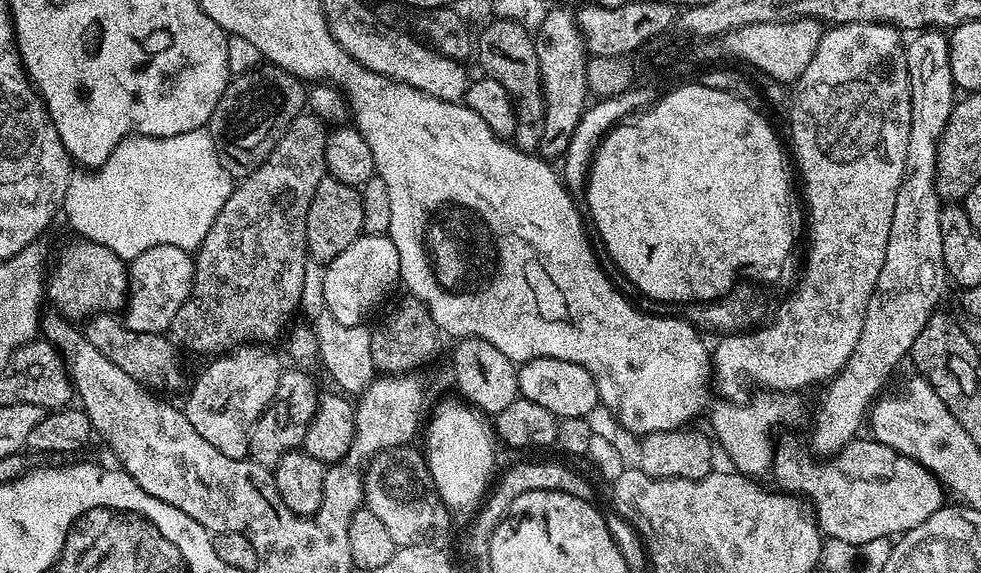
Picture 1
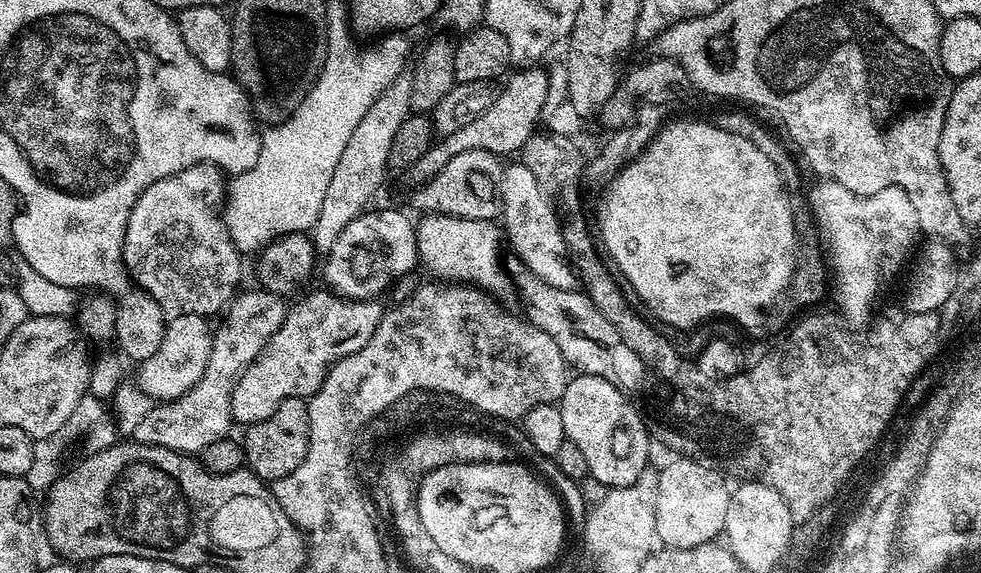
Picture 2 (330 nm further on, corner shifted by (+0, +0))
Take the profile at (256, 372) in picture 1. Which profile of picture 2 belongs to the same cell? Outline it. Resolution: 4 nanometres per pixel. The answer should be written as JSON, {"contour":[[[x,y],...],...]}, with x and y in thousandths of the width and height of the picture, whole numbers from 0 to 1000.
{"contour":[[[337,506],[329,508],[308,518],[303,538],[295,536],[285,574],[274,590],[261,630],[241,661],[236,729],[242,742],[262,740],[275,729],[292,695],[320,689],[344,628],[369,611],[383,588],[385,569],[392,557],[386,522],[361,524]]]}

